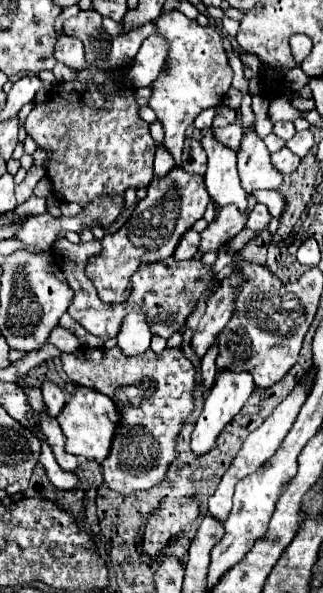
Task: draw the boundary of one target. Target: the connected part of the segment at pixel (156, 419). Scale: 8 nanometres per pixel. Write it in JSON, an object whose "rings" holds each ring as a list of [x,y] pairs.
{"rings":[[[81,346],[73,354],[63,354],[61,364],[71,382],[75,382],[77,386],[93,388],[93,390],[113,398],[117,410],[121,410],[121,430],[117,430],[113,450],[111,450],[109,458],[103,462],[105,484],[119,494],[149,490],[155,484],[159,484],[167,472],[167,466],[175,460],[175,440],[179,436],[179,430],[183,428],[183,420],[193,412],[191,392],[195,388],[195,370],[193,370],[193,364],[181,352],[181,348],[163,350],[159,354],[147,350],[145,354],[129,358],[125,354],[119,354],[117,346],[111,350]]]}

